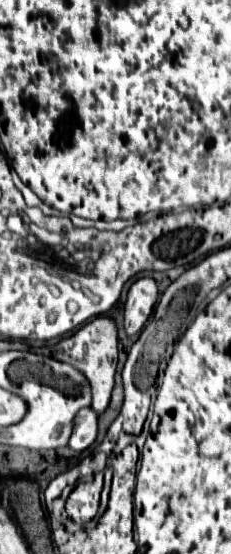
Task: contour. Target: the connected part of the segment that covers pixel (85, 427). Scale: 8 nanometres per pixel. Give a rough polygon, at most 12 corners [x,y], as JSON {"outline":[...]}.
{"outline":[[89,407],[73,419],[69,449],[85,451],[97,437],[97,415]]}

